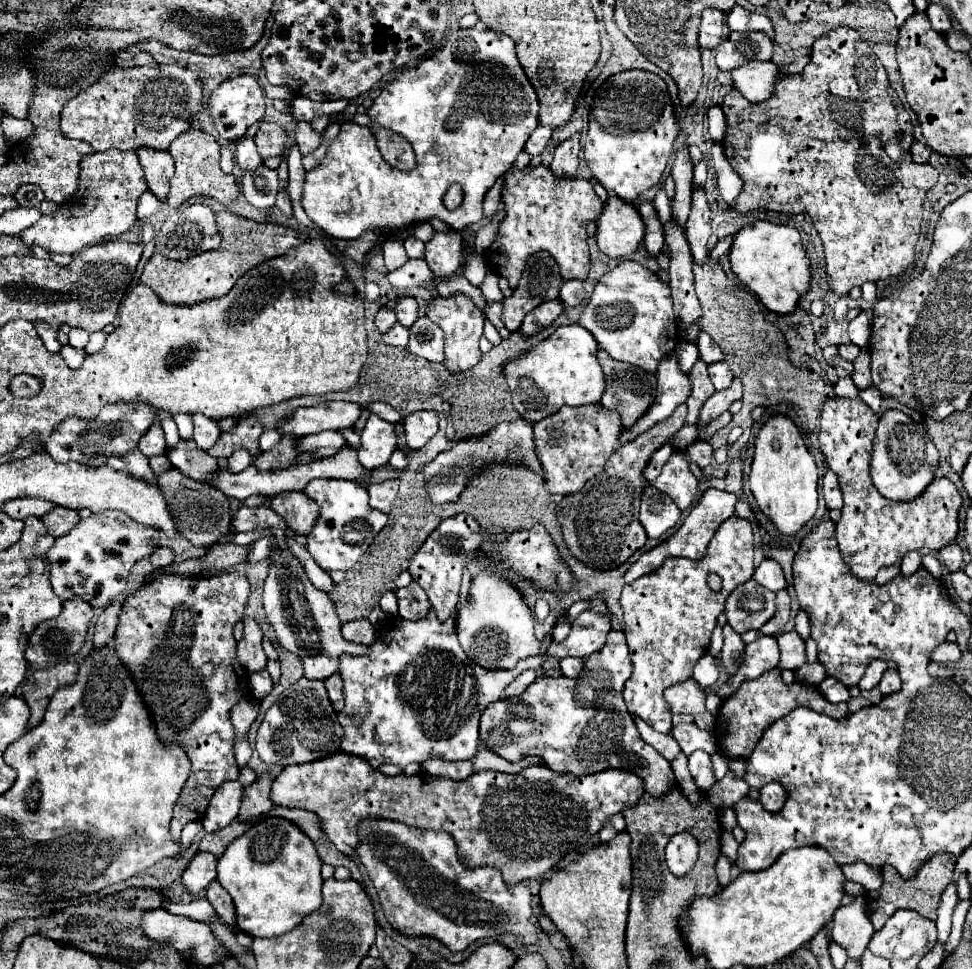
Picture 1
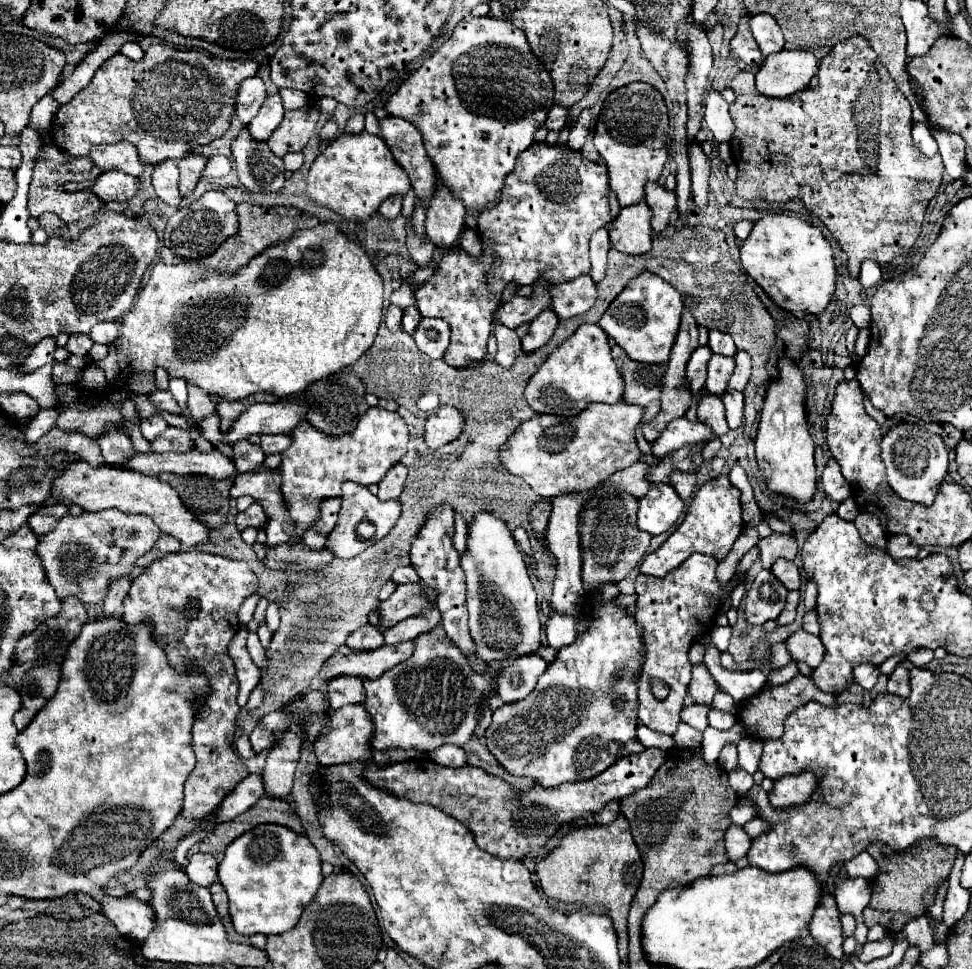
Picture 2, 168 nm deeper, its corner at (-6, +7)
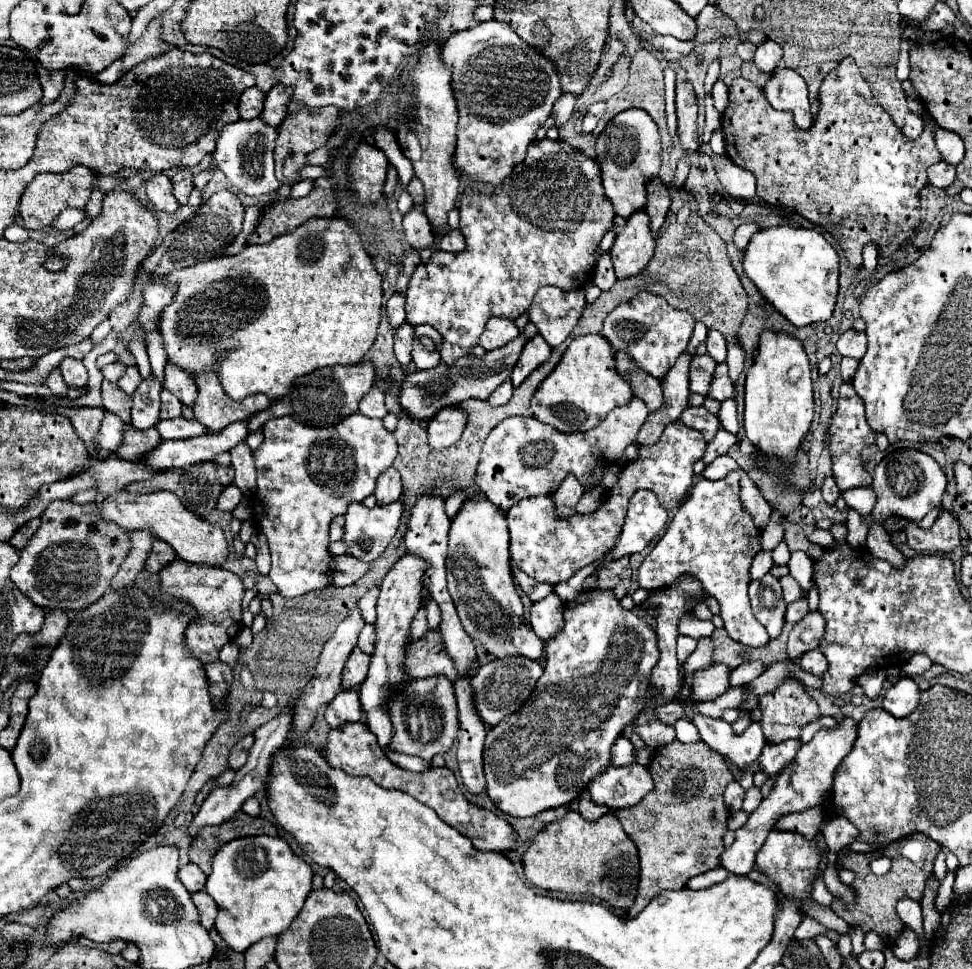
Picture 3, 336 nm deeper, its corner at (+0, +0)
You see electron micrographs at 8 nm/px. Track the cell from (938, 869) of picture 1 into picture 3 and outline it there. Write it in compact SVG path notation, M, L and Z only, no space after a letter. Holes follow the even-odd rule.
M915 833L900 839L889 845L887 849L883 849L883 853L881 853L881 855L891 857L891 861L893 861L893 867L891 867L891 871L885 877L877 877L877 875L873 875L869 871L869 861L875 855L879 855L879 853L849 853L845 857L845 861L843 861L843 867L849 867L857 875L857 879L853 883L853 887L855 887L855 891L859 895L857 897L857 905L845 907L843 903L839 903L839 899L833 899L831 909L841 919L845 919L851 927L859 927L865 933L867 931L875 931L875 933L881 935L881 939L885 943L895 941L905 929L903 921L897 915L895 905L903 897L911 897L911 899L921 899L923 897L925 883L933 875L933 861L935 861L939 851L941 851L941 845L937 845L935 841L922 833Z

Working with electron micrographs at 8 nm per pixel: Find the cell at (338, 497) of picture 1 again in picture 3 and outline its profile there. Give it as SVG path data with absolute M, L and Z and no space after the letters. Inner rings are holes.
M401 501L385 507L375 505L373 509L367 509L363 503L351 503L345 513L343 529L343 543L349 553L365 563L377 559L393 539L401 513Z

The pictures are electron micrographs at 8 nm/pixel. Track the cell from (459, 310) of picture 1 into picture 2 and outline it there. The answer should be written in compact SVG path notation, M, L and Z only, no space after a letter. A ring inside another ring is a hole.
M533 142L525 152L519 154L515 170L505 180L499 202L491 208L485 208L477 216L477 228L483 244L481 256L473 258L461 246L447 250L437 272L415 290L419 314L443 318L451 328L451 344L443 360L453 368L461 368L467 362L483 360L487 356L487 346L483 342L487 342L492 334L493 314L499 308L503 290L509 282L527 286L543 278L551 284L557 284L573 280L581 274L589 274L589 238L595 230L605 228L609 222L609 176L605 164L587 160L579 150L571 150L563 142Z

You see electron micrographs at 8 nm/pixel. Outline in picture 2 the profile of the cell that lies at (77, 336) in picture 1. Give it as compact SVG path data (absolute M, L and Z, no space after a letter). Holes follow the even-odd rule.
M73 334L69 336L69 342L67 342L67 350L69 354L77 354L77 356L87 356L89 350L93 346L93 340L89 336L83 336L83 334Z

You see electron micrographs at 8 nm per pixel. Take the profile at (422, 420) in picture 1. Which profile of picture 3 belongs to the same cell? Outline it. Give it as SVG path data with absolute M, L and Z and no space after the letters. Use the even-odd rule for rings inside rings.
M445 407L435 415L435 419L429 419L427 433L429 433L429 445L433 449L447 449L453 447L465 429L467 415L459 407Z

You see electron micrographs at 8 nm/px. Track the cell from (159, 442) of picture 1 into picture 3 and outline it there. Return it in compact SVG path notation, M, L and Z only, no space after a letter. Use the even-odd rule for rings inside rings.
M149 377L143 379L137 391L131 395L133 397L133 409L131 409L131 425L137 431L145 431L149 427L155 427L159 421L159 393L161 385Z

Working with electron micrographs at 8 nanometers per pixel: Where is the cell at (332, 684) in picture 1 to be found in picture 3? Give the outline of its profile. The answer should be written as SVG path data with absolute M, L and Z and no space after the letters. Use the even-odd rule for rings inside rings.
M341 689L327 705L325 721L329 727L339 727L347 721L359 721L363 709L359 707L359 693L355 689Z

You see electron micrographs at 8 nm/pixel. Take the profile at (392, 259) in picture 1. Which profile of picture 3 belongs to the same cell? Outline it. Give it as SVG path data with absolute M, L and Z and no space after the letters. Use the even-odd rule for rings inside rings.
M413 207L405 217L403 217L403 233L409 249L413 251L423 251L431 249L435 243L435 235L431 231L431 225L425 217L423 207Z

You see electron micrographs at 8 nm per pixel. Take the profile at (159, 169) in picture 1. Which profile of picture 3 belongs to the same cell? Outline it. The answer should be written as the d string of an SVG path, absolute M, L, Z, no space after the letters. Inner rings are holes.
M161 173L153 175L145 185L147 185L147 197L149 197L149 201L153 203L155 209L161 209L161 211L167 211L167 213L177 211L179 203L171 193L173 187L171 187L171 181L169 181L167 175L161 175Z

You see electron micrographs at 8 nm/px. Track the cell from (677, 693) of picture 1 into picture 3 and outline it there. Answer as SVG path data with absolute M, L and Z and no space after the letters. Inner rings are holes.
M713 663L709 669L697 671L691 677L691 697L695 701L713 701L729 689L729 667Z

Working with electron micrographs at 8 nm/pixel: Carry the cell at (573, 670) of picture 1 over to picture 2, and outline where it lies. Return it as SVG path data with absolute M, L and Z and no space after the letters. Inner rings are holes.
M553 610L545 624L545 634L547 634L547 644L551 648L559 650L563 646L569 646L577 636L577 620L573 616Z

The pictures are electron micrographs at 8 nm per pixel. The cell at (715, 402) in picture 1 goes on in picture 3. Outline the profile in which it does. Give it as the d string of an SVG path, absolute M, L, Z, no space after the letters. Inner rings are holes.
M729 343L729 345L727 345L727 361L725 361L725 363L729 365L729 377L731 377L731 381L737 381L739 375L741 375L741 371L743 371L745 351L743 351L739 345Z

